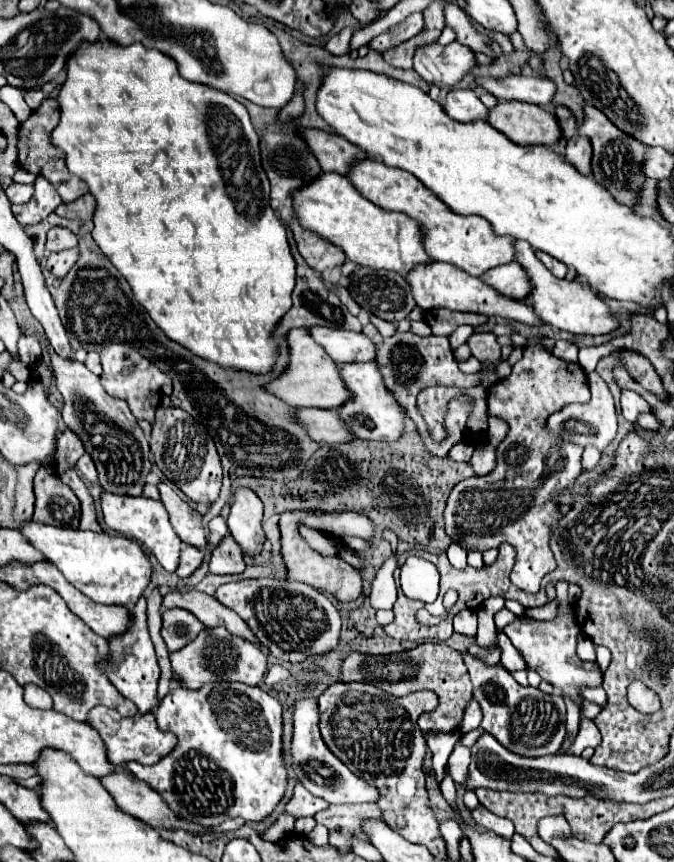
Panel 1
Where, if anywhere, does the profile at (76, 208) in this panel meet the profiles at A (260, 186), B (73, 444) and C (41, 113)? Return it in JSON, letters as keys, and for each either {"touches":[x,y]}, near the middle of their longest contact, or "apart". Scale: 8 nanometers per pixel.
{"A":{"touches":[95,204]},"B":"apart","C":{"touches":[76,198]}}

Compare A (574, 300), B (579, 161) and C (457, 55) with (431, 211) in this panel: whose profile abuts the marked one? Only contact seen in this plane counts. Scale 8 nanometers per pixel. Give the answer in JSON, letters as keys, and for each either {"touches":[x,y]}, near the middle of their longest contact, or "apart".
{"A":{"touches":[513,250]},"B":"apart","C":"apart"}

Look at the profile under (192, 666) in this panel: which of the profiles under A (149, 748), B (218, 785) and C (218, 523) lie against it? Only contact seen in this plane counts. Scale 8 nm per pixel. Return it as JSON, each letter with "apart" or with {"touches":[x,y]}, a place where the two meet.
{"A":"apart","B":{"touches":[218,680]},"C":"apart"}

